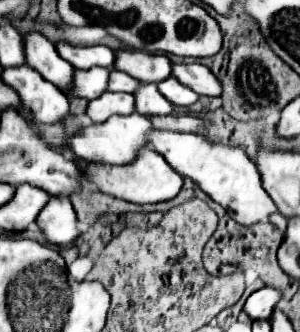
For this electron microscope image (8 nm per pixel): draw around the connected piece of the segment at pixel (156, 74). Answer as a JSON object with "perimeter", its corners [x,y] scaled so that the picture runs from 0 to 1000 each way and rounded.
{"perimeter":[[[387,151],[380,211],[407,211],[460,247],[540,247],[567,229],[567,181],[547,163],[500,163],[460,151]]]}

